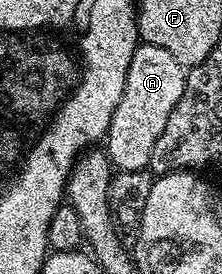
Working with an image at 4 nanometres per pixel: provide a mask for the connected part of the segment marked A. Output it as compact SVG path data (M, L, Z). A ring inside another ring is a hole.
M142 42L136 44L135 53L129 62L125 88L117 108L113 110L105 137L107 157L118 171L141 170L150 165L153 146L157 138L161 138L161 130L165 130L165 122L169 122L173 106L181 102L186 81L187 72L181 62L169 54L169 50Z

